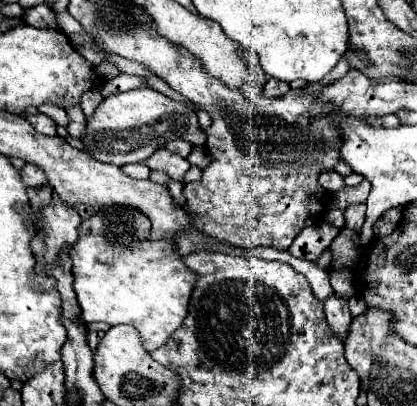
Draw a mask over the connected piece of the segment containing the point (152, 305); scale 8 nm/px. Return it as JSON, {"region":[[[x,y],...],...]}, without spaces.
{"region":[[[104,209],[82,221],[78,241],[68,247],[68,255],[72,259],[72,287],[82,307],[82,321],[104,321],[108,325],[128,323],[136,327],[142,337],[142,347],[150,353],[164,345],[164,341],[182,325],[188,313],[188,301],[196,275],[190,269],[184,269],[182,257],[174,253],[172,237],[164,241],[148,241],[148,231],[150,223],[146,221],[146,217],[142,217],[142,213],[136,213],[136,209]]]}

